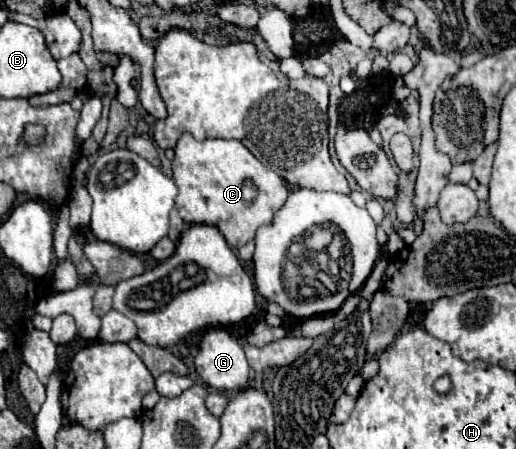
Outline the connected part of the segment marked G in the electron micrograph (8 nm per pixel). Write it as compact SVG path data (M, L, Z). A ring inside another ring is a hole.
M213 326L207 328L199 340L197 356L195 356L195 370L197 374L215 390L243 390L249 382L249 364L245 352L235 336L231 336L225 328Z

